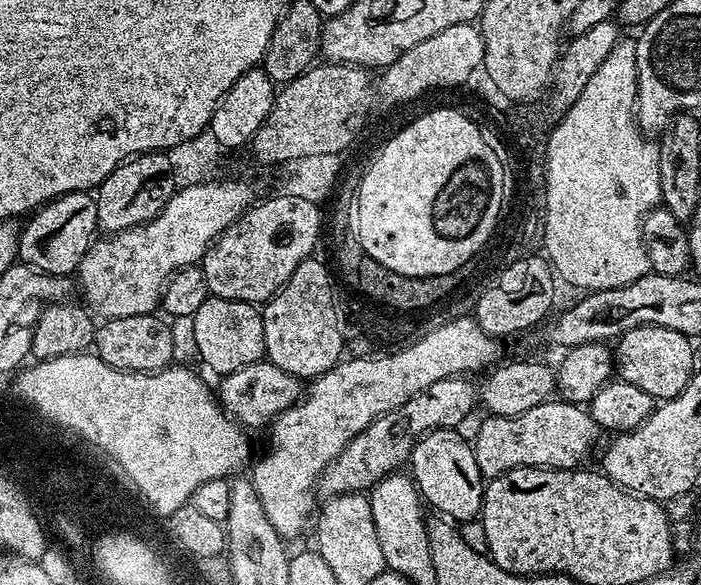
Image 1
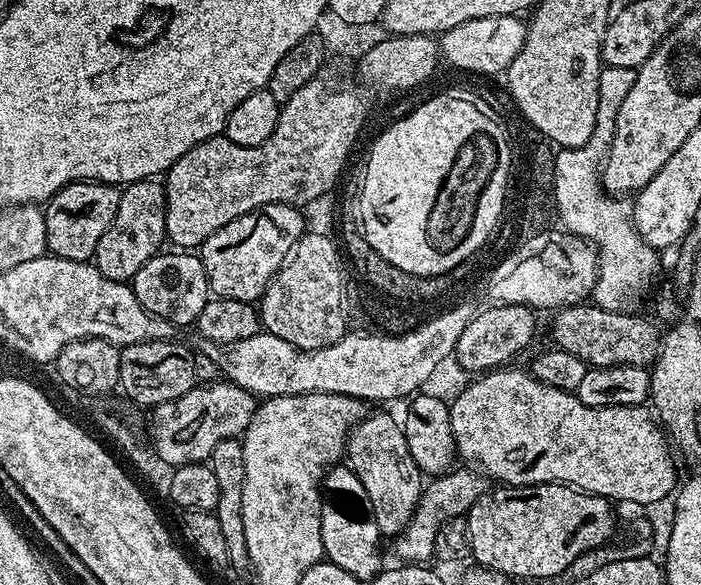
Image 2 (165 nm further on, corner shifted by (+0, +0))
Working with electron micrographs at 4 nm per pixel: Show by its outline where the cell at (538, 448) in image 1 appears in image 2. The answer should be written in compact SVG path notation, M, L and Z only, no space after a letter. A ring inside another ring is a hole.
M456 466L444 473L429 479L420 489L418 506L406 526L406 530L395 537L396 552L401 556L401 561L412 566L420 566L433 559L434 538L450 518L467 516L468 511L489 491L490 480L483 472L473 470L468 466Z

